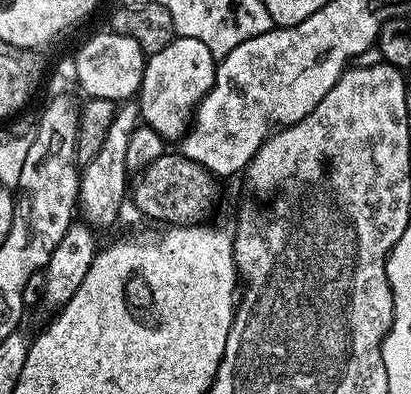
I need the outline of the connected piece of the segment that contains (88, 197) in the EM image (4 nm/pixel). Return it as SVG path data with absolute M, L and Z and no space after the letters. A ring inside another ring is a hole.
M125 101L114 110L111 127L107 129L107 137L103 140L103 149L90 163L80 168L81 184L77 201L80 214L87 220L90 227L100 229L109 227L121 215L121 206L127 203L127 183L125 174L130 174L131 168L127 165L127 144L131 141L131 133L142 122L141 109L136 102Z

